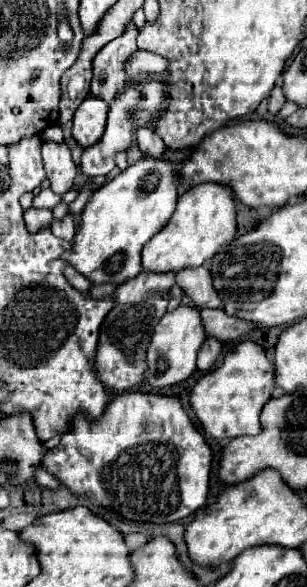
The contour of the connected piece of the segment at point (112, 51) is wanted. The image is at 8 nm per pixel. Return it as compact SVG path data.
M130 22L122 36L106 44L94 58L94 78L92 78L92 96L98 96L112 104L114 94L126 82L126 64L138 52L136 46L138 28Z

